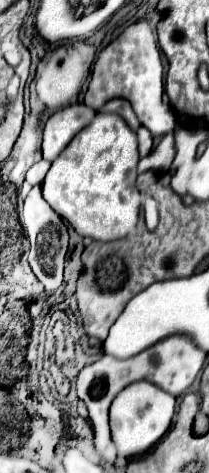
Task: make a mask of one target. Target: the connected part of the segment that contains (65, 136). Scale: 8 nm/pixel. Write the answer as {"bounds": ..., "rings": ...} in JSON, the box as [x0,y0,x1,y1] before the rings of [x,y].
{"bounds":[44,104,96,162],"rings":[[[72,104],[64,110],[54,112],[44,128],[44,160],[54,162],[60,156],[60,152],[70,144],[70,140],[94,120],[94,116],[96,110],[88,108],[86,104]]]}

